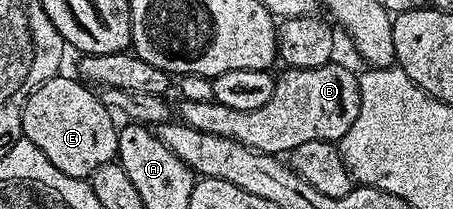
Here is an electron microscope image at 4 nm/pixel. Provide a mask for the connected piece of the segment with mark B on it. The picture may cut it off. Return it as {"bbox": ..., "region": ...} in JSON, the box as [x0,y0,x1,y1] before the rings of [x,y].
{"bbox":[178,60,360,156],"region":[[[333,60],[318,68],[285,69],[285,74],[276,78],[274,96],[270,96],[270,100],[266,100],[262,108],[226,108],[226,104],[218,104],[211,97],[205,96],[182,103],[180,110],[178,106],[179,117],[190,128],[198,128],[198,132],[214,132],[218,136],[238,140],[238,144],[246,144],[246,148],[261,150],[264,154],[284,156],[298,148],[298,144],[306,144],[310,140],[339,143],[340,139],[346,136],[346,132],[350,132],[350,124],[358,120],[360,80],[357,71],[352,71],[348,66],[339,66],[338,62]]]}

